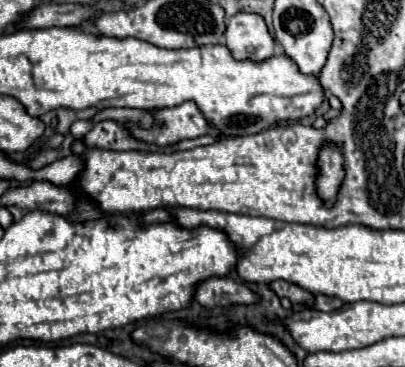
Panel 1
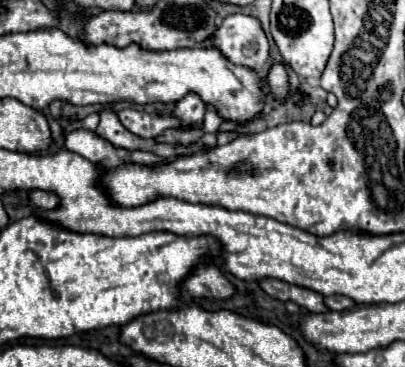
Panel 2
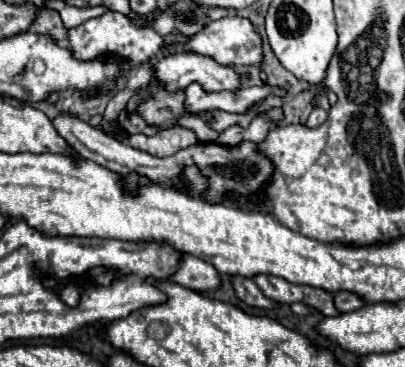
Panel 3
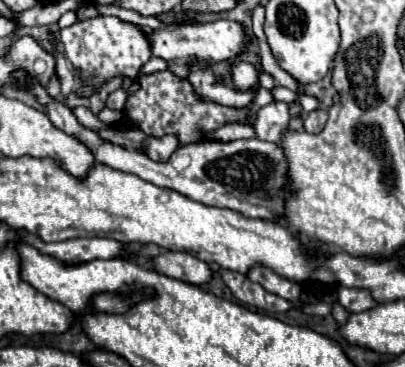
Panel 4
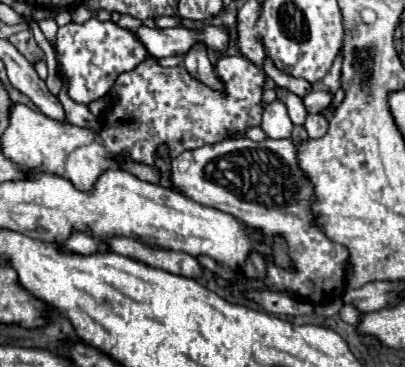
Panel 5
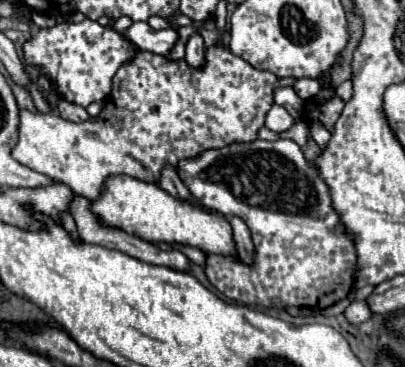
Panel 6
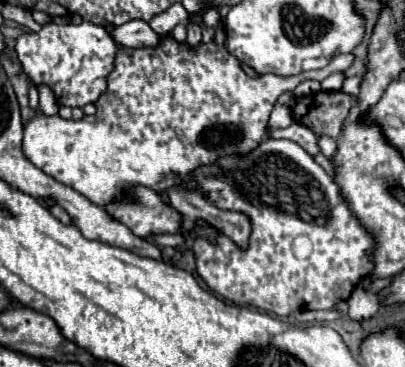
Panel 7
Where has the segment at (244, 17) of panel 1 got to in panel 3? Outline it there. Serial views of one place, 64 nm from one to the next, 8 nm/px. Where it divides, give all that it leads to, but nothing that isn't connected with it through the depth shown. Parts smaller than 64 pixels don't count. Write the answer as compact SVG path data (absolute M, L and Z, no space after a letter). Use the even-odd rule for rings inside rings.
M228 16L216 22L210 22L200 36L192 36L186 44L188 50L200 52L206 56L212 56L214 60L220 60L220 64L230 64L230 66L260 66L262 64L262 36L256 32L254 24L248 18L240 16Z

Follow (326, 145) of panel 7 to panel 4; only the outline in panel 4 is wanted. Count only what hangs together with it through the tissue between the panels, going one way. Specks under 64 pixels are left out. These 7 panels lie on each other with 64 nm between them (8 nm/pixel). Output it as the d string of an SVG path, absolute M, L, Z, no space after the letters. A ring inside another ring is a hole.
M312 110L306 120L304 120L304 130L306 132L320 132L320 128L324 126L328 114L324 110Z

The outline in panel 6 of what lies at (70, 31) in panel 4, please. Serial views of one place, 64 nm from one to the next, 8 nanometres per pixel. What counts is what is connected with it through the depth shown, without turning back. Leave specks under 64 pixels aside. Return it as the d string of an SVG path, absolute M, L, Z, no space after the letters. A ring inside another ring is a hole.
M90 18L78 24L62 22L50 30L38 30L38 34L24 44L26 62L40 66L40 74L56 86L62 98L84 108L108 98L114 74L120 66L132 62L136 52L138 46L134 46L122 32L116 32L112 26L100 26Z

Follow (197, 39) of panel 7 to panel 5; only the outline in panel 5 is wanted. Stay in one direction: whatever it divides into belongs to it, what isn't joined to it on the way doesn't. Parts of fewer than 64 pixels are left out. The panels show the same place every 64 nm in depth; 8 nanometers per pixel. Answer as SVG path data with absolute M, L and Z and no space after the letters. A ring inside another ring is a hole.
M192 48L192 52L188 52L188 56L184 58L184 66L186 70L192 74L194 80L202 82L204 86L208 86L210 90L216 90L220 94L224 94L224 86L220 84L220 80L214 74L214 68L204 52L204 48Z

